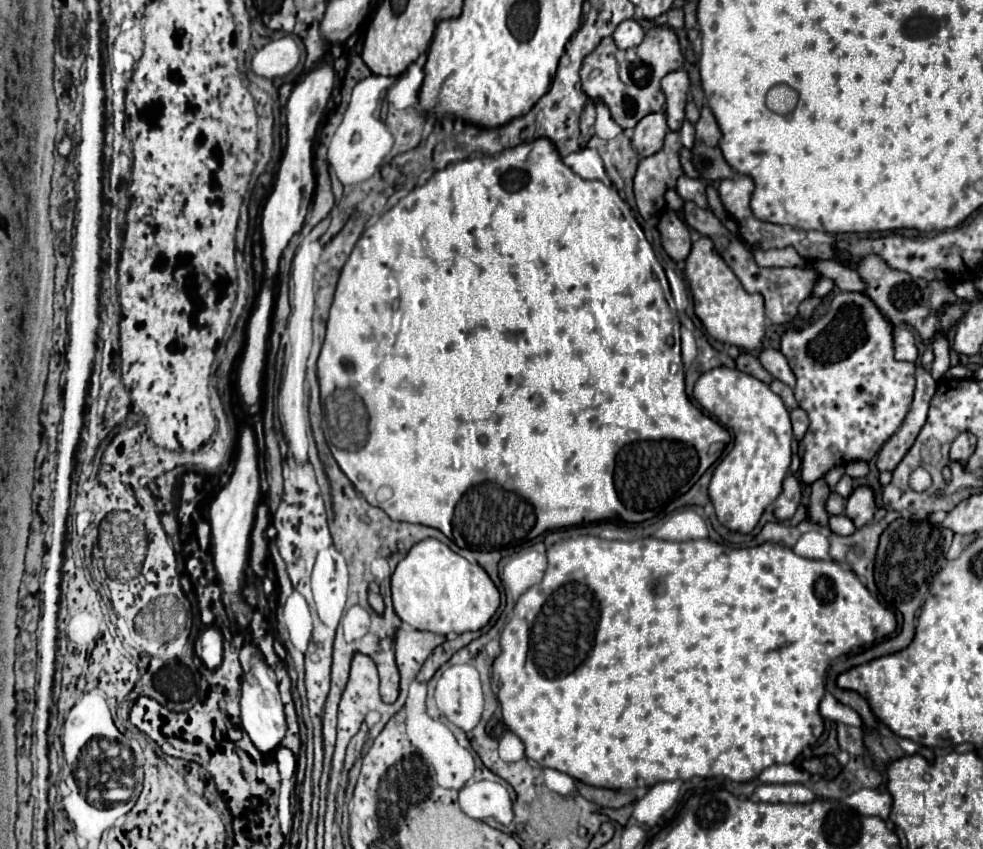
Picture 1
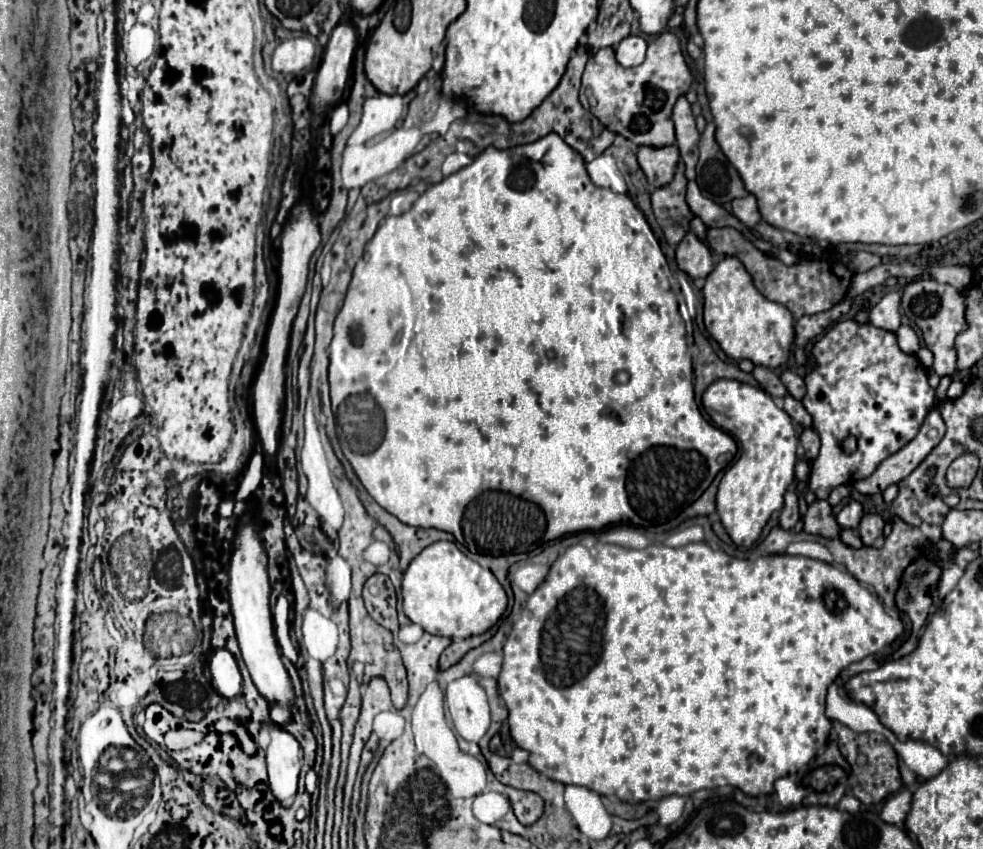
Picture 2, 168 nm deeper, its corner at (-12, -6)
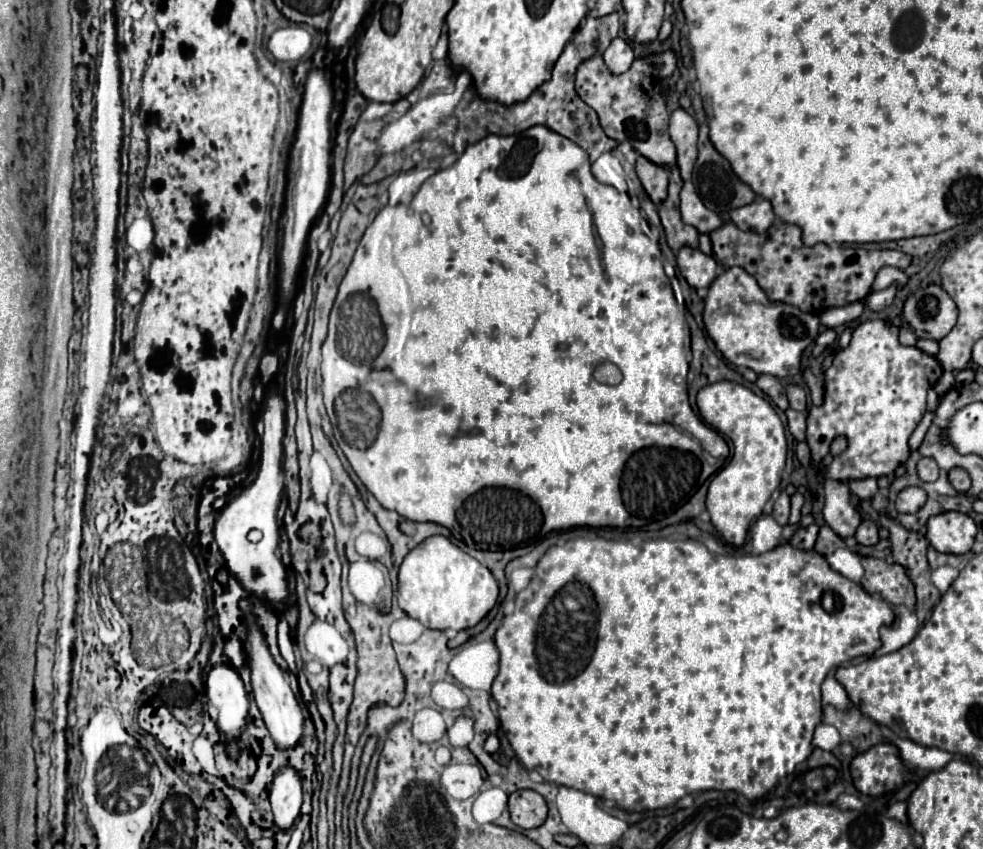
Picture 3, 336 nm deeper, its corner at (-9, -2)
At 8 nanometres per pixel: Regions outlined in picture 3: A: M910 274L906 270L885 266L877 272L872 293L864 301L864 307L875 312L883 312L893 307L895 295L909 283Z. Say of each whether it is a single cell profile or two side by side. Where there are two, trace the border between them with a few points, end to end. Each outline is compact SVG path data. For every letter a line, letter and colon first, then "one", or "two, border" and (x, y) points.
A: two, border (898, 289), (892, 284), (872, 292)

